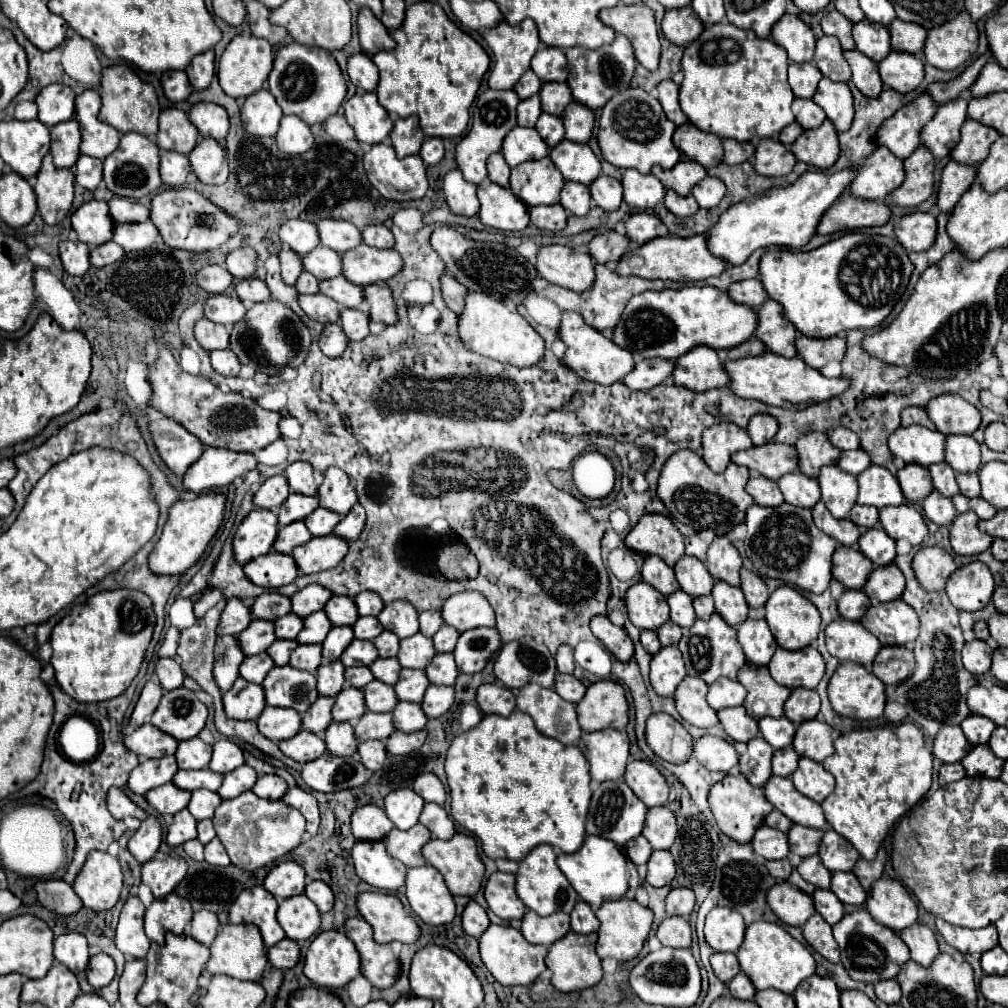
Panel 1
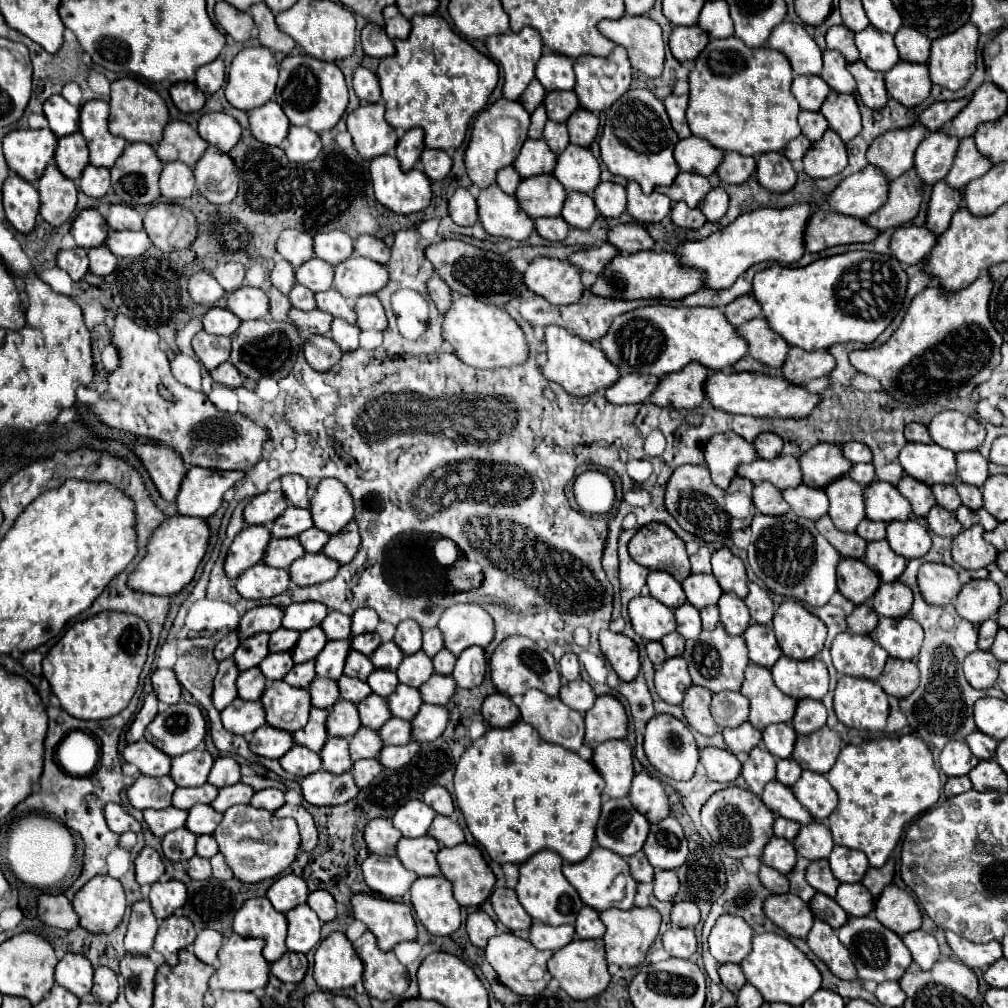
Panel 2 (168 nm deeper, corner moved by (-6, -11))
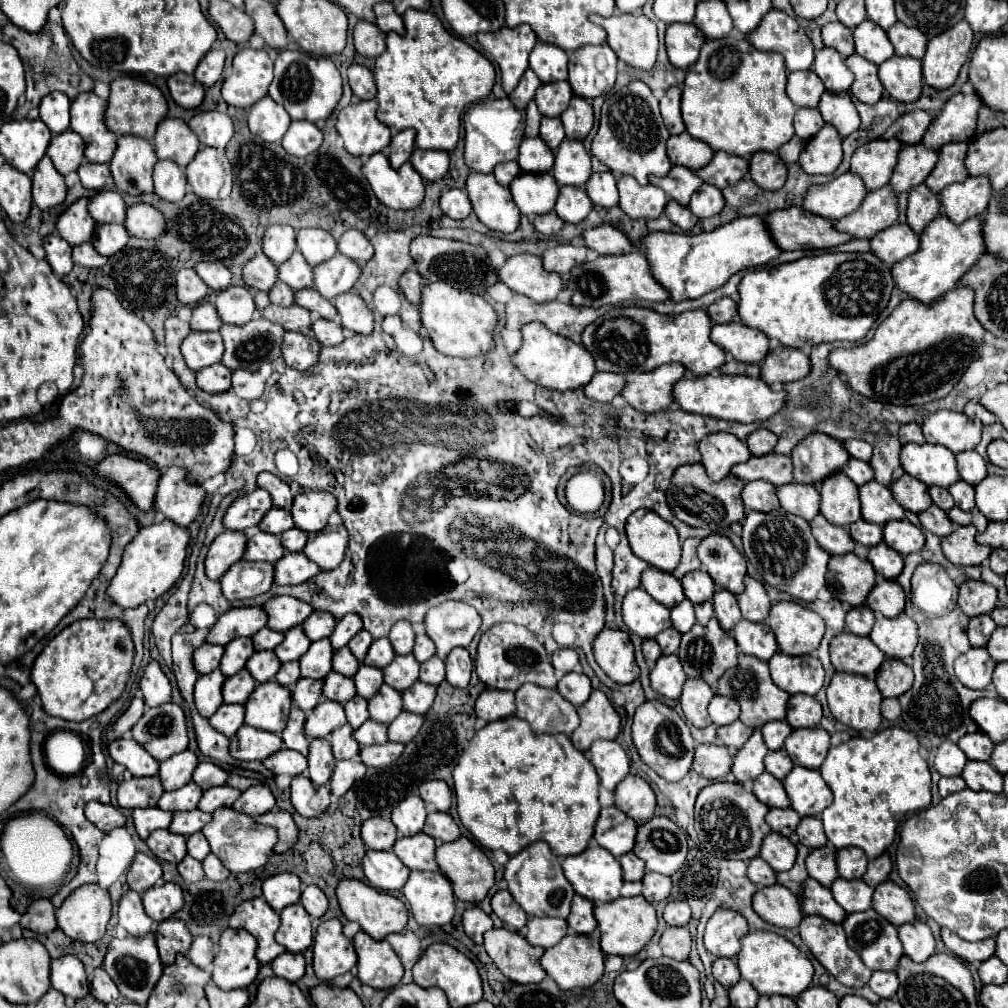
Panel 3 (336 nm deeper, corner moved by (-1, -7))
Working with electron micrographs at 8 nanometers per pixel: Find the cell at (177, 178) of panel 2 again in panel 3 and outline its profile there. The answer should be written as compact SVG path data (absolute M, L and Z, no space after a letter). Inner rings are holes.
M159 160L153 170L153 184L155 194L169 202L179 202L185 196L185 174L183 170L171 160Z

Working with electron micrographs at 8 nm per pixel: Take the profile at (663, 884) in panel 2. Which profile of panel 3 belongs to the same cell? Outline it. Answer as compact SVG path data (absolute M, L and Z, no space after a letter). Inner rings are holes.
M647 872L641 882L643 882L643 896L649 902L661 902L671 892L671 878L669 876Z

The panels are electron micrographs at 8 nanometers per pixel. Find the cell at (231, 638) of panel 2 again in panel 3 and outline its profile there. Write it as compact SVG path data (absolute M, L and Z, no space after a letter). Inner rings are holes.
M203 644L193 652L193 664L195 670L199 674L209 674L211 670L219 668L223 656L223 646L215 646L215 644Z

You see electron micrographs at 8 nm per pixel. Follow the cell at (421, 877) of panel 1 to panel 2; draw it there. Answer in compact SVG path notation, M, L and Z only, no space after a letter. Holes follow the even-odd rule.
M444 876L416 878L410 888L418 920L434 936L448 936L460 928L460 906L452 896L452 884Z

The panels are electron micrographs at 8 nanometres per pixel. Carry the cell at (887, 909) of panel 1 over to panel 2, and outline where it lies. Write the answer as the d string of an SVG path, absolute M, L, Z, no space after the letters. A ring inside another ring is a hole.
M888 884L876 900L874 916L880 924L896 932L898 936L906 936L908 932L922 926L922 914L916 900L906 890L894 884Z

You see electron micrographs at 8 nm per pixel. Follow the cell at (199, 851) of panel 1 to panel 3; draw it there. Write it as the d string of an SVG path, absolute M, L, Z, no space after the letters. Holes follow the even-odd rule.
M185 856L179 864L177 864L177 872L181 874L181 878L191 884L191 882L199 882L205 878L203 874L203 868L201 868L201 862L191 858L191 856Z

